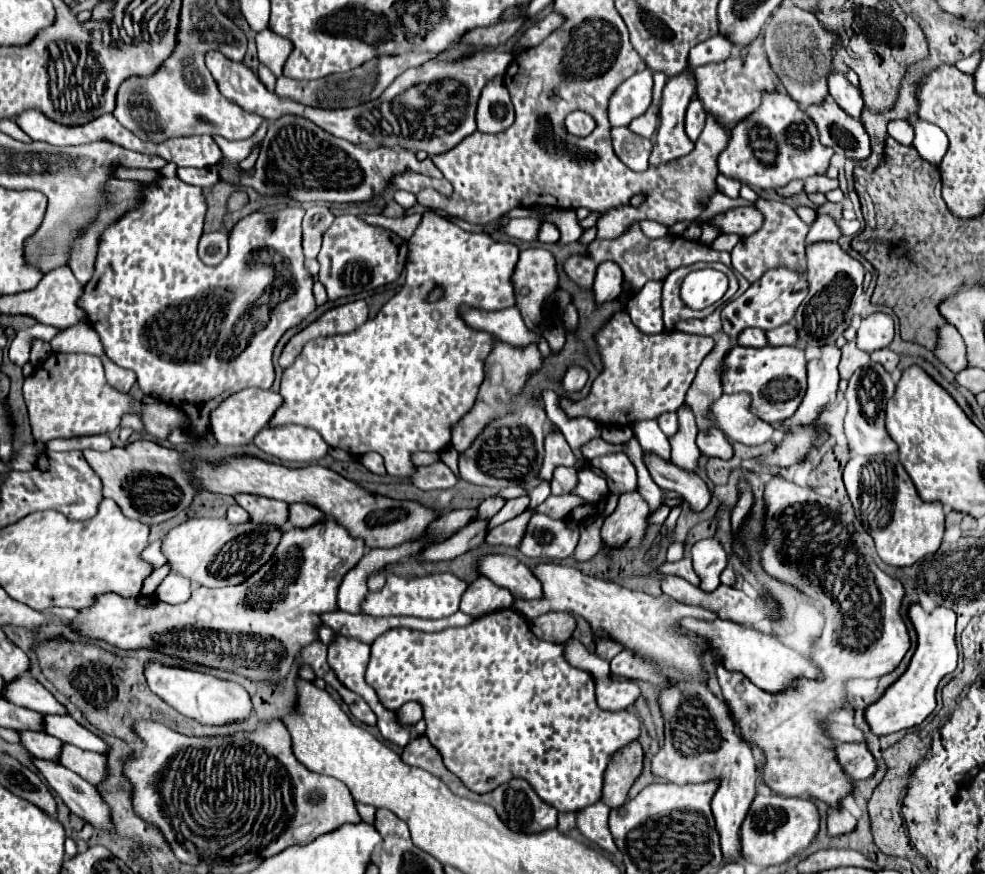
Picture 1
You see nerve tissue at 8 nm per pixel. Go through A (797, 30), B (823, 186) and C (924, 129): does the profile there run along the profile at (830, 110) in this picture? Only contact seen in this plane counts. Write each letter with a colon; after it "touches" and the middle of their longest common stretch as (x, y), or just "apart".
A: touches (815, 103)
B: apart
C: apart

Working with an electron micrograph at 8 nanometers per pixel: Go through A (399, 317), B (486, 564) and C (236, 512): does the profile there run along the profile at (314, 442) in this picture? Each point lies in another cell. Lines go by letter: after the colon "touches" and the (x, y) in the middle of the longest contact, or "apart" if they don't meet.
A: touches (303, 426)
B: apart
C: apart

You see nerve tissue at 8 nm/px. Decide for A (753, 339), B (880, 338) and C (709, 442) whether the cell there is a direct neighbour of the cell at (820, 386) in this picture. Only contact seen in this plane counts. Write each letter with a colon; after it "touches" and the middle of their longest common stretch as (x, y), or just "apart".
A: apart
B: apart
C: apart

